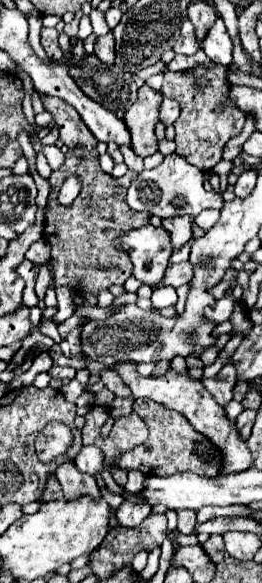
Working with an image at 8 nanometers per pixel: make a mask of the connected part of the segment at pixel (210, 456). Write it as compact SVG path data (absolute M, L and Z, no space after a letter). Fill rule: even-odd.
M134 399L132 409L136 415L140 415L146 421L150 433L142 445L122 455L120 469L124 471L138 469L144 475L158 475L158 477L168 477L182 471L206 477L218 475L218 449L214 447L214 443L210 443L210 439L198 435L198 431L194 431L190 423L186 423L186 417L162 407L160 403L154 403L152 399Z

